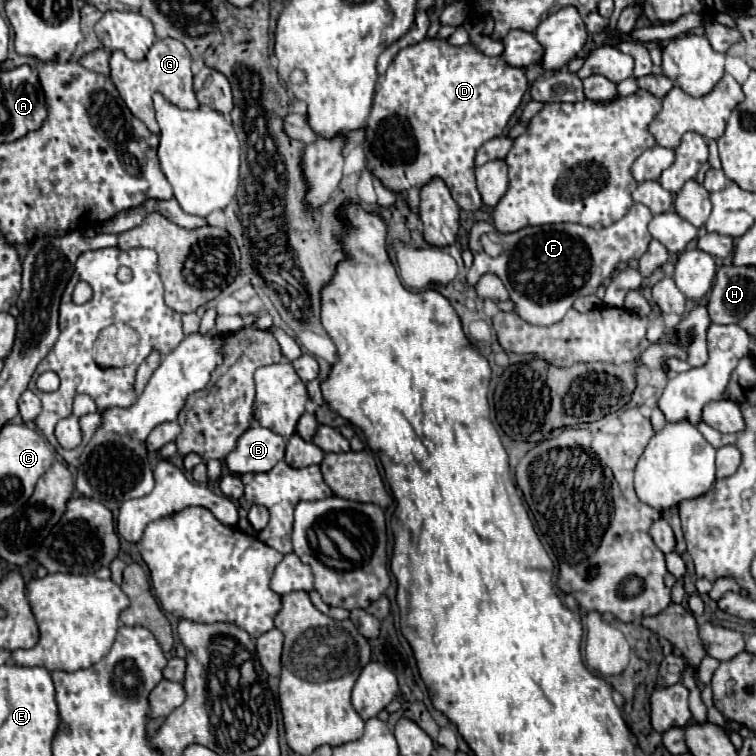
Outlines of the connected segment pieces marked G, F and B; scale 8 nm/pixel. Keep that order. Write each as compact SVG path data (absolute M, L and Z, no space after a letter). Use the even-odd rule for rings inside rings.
M158 39L154 47L150 47L148 55L142 61L130 61L122 51L114 51L110 55L110 79L116 85L120 97L128 105L134 117L144 121L144 125L154 134L159 134L160 128L156 123L156 111L152 105L152 95L162 93L168 101L178 105L181 109L195 110L200 107L194 89L192 89L192 71L190 71L190 53L188 49L176 39Z
M634 203L620 221L602 229L592 229L576 223L558 223L524 227L516 233L498 233L492 223L478 221L470 229L470 251L474 253L474 263L466 275L466 281L474 285L474 281L478 281L484 273L496 273L510 293L514 311L524 321L532 325L554 325L568 313L568 309L576 301L576 267L578 297L594 295L618 263L640 259L646 253L646 247L652 241L648 233L648 221L652 217L654 215L646 205ZM482 233L494 233L502 243L510 243L510 247L494 259L482 251Z
M252 425L240 439L232 453L226 455L226 465L234 475L256 471L270 471L284 459L286 439L262 425Z

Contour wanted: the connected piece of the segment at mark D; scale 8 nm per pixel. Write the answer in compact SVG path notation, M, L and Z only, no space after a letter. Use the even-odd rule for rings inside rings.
M424 39L418 45L410 45L396 55L376 87L372 111L364 129L366 169L394 193L400 193L404 185L422 189L432 179L440 177L460 209L476 211L482 207L474 179L476 149L504 133L526 91L528 79L524 69L510 67L502 57L486 57L472 45L454 47L440 39Z

